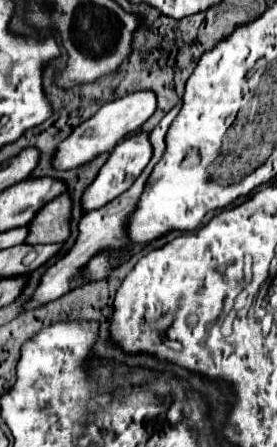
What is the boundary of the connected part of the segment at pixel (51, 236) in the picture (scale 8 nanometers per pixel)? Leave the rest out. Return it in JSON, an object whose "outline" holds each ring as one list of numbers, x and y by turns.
{"outline":[[68,192,60,194,48,202,30,222,30,238,26,244,54,244,64,242,70,236,70,214,72,196]]}

